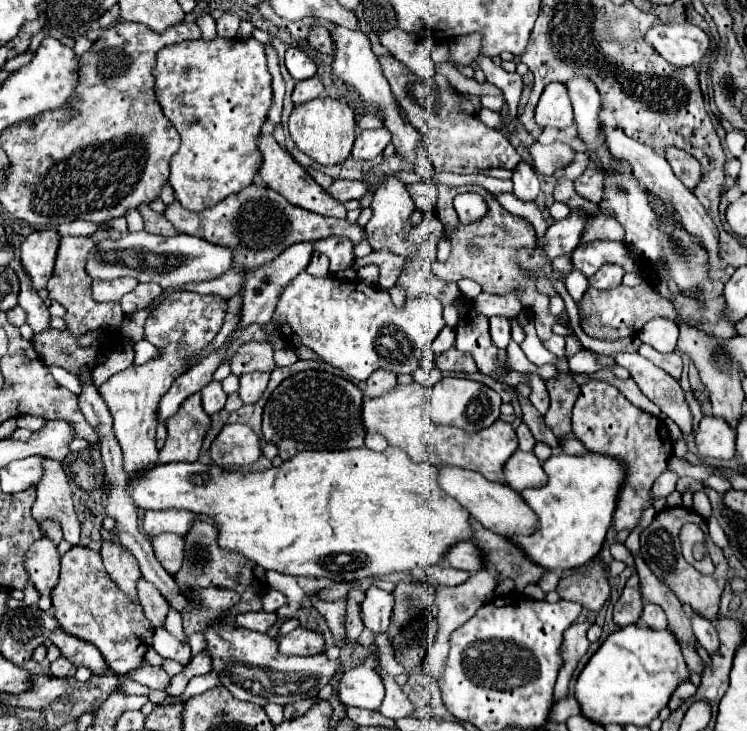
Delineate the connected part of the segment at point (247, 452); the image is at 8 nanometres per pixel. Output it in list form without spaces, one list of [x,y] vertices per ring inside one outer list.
[[[227,423],[211,445],[211,459],[219,467],[241,467],[261,457],[261,439],[243,423]]]

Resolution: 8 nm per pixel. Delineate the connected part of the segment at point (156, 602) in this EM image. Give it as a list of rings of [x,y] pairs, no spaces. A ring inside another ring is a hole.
[[[143,577],[137,581],[137,597],[139,603],[145,609],[147,619],[153,623],[153,627],[163,627],[163,621],[167,617],[169,605],[167,601],[161,597],[159,589],[155,585],[149,585],[149,581],[145,581]]]

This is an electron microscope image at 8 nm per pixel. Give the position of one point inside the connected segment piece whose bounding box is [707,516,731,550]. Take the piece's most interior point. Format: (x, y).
(716, 532)

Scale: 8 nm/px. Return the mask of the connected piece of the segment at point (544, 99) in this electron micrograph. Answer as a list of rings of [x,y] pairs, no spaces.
[[[549,83],[537,103],[535,121],[543,127],[565,129],[573,125],[573,109],[567,95],[567,87],[563,83]]]

